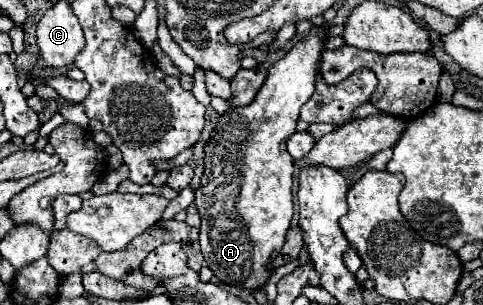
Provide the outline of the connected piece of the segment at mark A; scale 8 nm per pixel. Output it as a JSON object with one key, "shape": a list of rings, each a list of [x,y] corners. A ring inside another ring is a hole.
{"shape":[[[308,33],[300,43],[296,43],[284,59],[268,69],[266,81],[258,91],[256,99],[248,107],[230,107],[218,117],[216,129],[212,131],[204,147],[204,175],[200,187],[196,189],[196,207],[202,217],[200,225],[200,249],[206,265],[214,275],[228,283],[246,289],[258,289],[270,277],[270,261],[280,253],[284,245],[286,231],[292,219],[292,175],[294,159],[286,151],[286,141],[296,131],[296,121],[300,107],[314,93],[314,75],[318,71],[320,53],[324,51],[324,33]]]}

